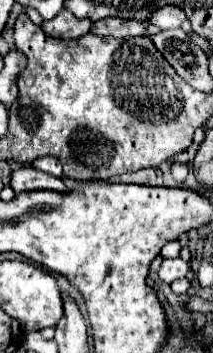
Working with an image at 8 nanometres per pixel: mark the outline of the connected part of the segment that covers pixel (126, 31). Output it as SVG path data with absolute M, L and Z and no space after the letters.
M105 18L95 22L95 30L91 30L97 36L111 36L111 38L135 38L145 36L147 24L145 22L127 22L123 18Z

